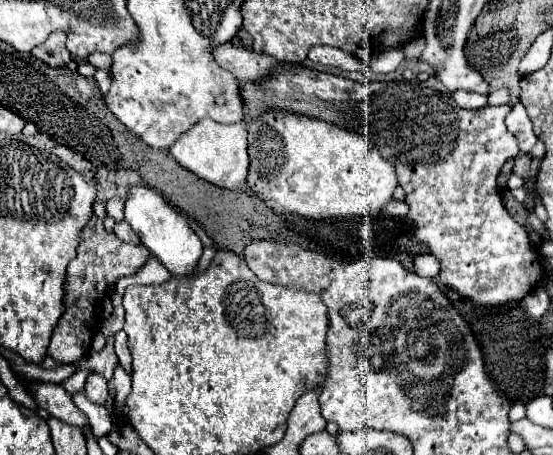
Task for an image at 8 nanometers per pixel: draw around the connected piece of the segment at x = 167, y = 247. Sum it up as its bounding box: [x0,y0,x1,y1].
[124,186,202,276]

